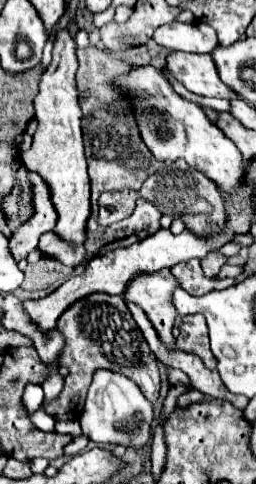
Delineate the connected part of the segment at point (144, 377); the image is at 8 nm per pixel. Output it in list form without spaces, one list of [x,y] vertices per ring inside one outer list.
[[[101,293],[89,295],[89,299],[73,303],[73,307],[69,307],[69,311],[61,315],[61,319],[57,321],[57,329],[61,329],[61,333],[65,335],[65,355],[61,355],[61,365],[69,369],[69,375],[65,377],[63,391],[53,401],[43,403],[43,411],[55,417],[55,421],[79,419],[93,373],[99,369],[125,373],[125,377],[133,379],[139,385],[149,401],[155,403],[159,399],[161,377],[157,357],[149,349],[143,333],[139,331],[121,297]]]

